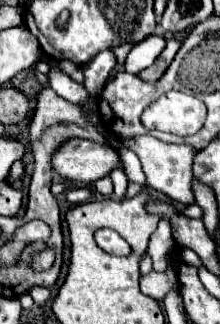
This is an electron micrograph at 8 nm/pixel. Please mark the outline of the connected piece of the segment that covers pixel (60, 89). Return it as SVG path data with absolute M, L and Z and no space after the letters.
M47 60L51 66L53 66L53 70L51 70L51 74L49 74L49 86L59 94L59 96L63 96L63 98L67 98L69 102L75 102L77 106L79 104L83 104L85 100L89 100L89 94L87 94L87 90L81 86L81 84L77 84L77 82L73 82L67 74L63 76L61 74L61 70L57 68L57 64L55 64L55 60Z

